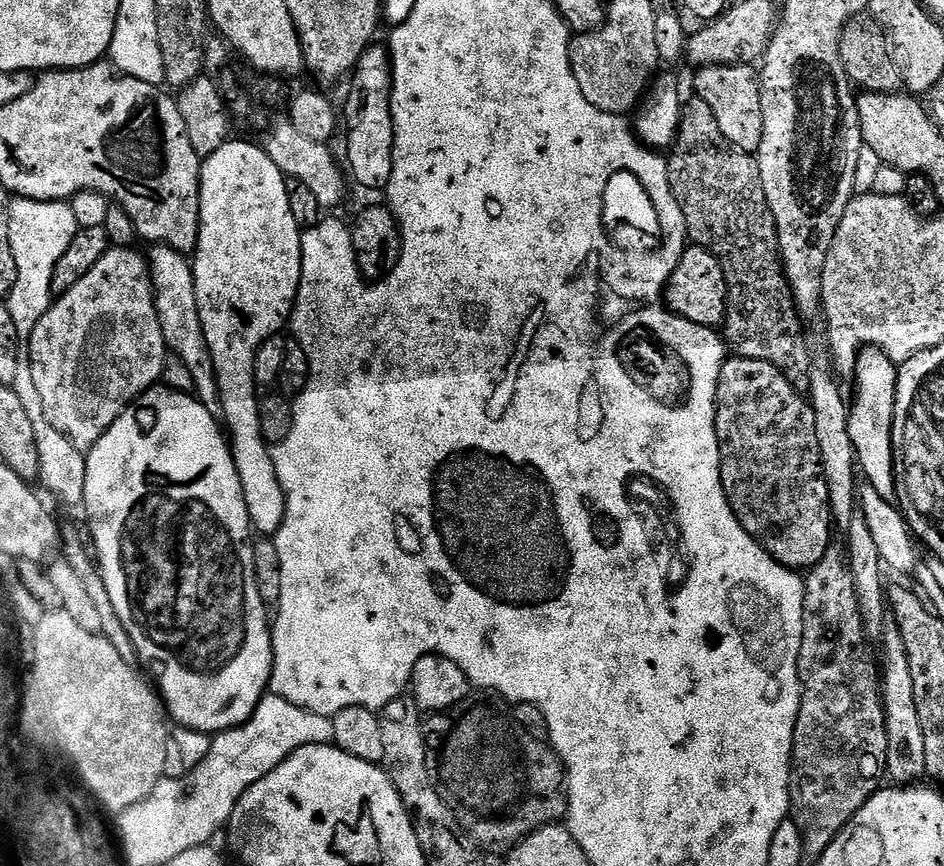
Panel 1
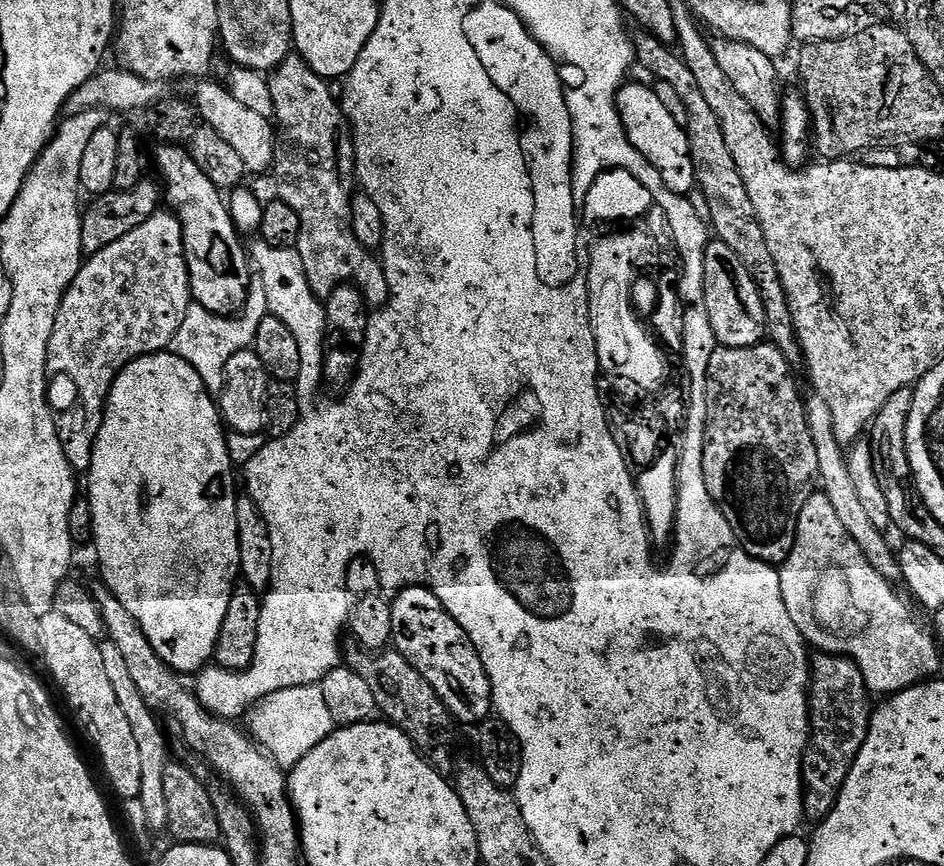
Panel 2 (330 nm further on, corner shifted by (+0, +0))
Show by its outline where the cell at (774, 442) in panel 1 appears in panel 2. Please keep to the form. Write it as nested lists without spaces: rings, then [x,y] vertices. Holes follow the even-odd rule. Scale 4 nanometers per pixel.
[[[771,342],[746,346],[745,348],[717,347],[712,353],[708,369],[706,370],[706,406],[708,417],[704,423],[704,457],[702,468],[706,478],[706,490],[715,504],[719,504],[720,513],[726,518],[726,522],[736,531],[741,546],[756,560],[764,564],[779,566],[786,562],[790,550],[796,541],[798,530],[798,518],[802,514],[802,506],[814,495],[820,480],[818,470],[818,450],[814,450],[814,438],[810,438],[810,426],[808,425],[808,410],[805,397],[800,397],[800,388],[796,385],[796,376],[793,365],[789,364],[782,350],[778,350]]]

